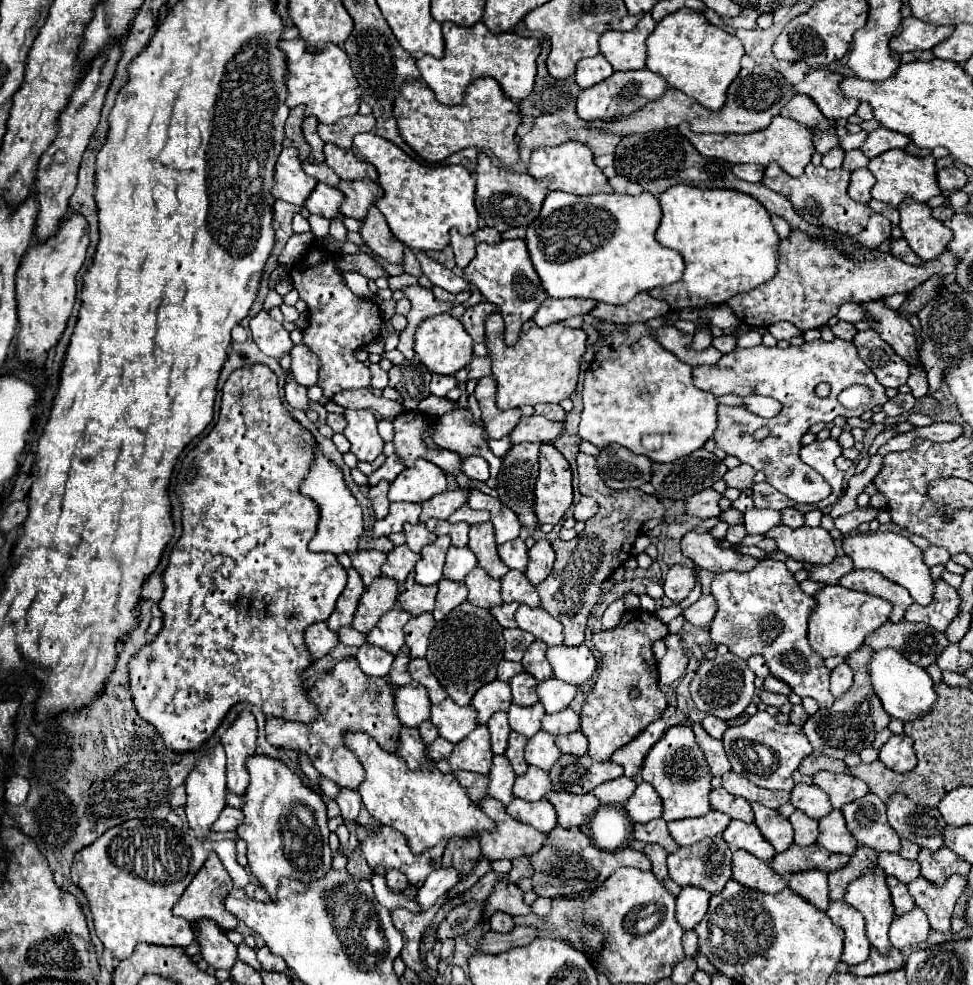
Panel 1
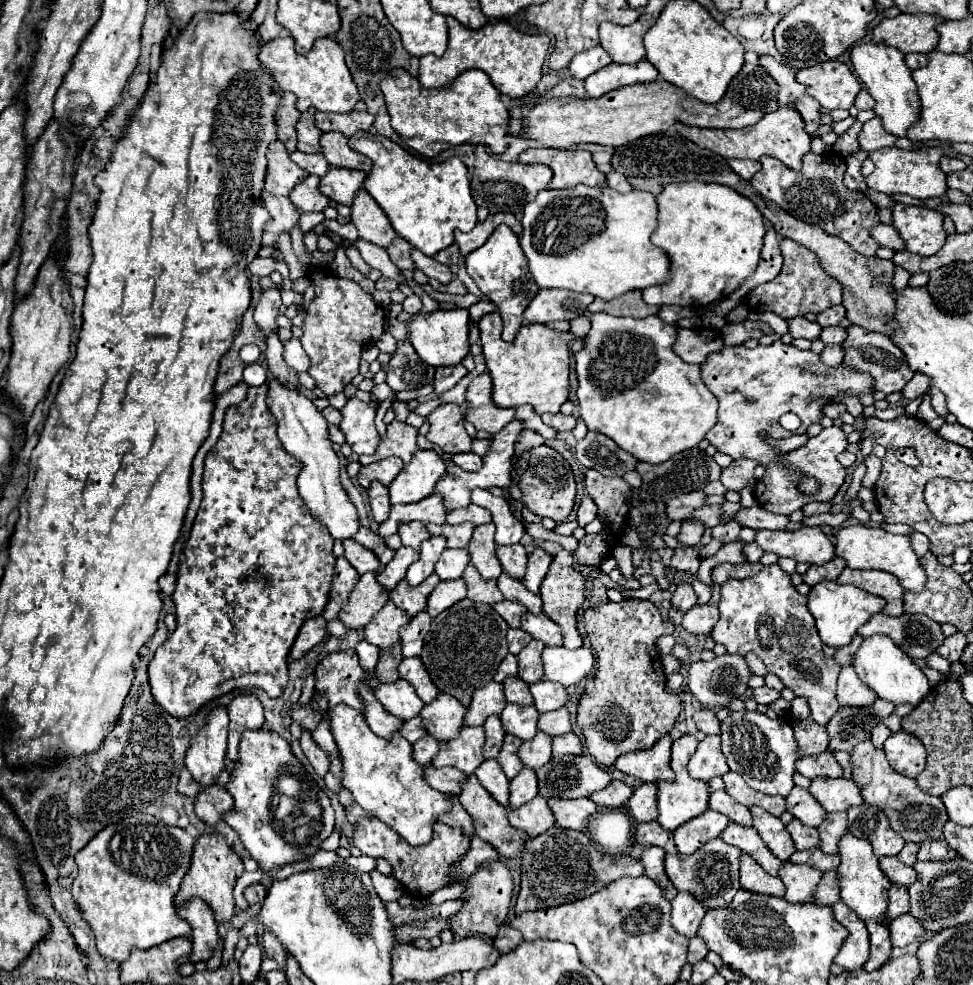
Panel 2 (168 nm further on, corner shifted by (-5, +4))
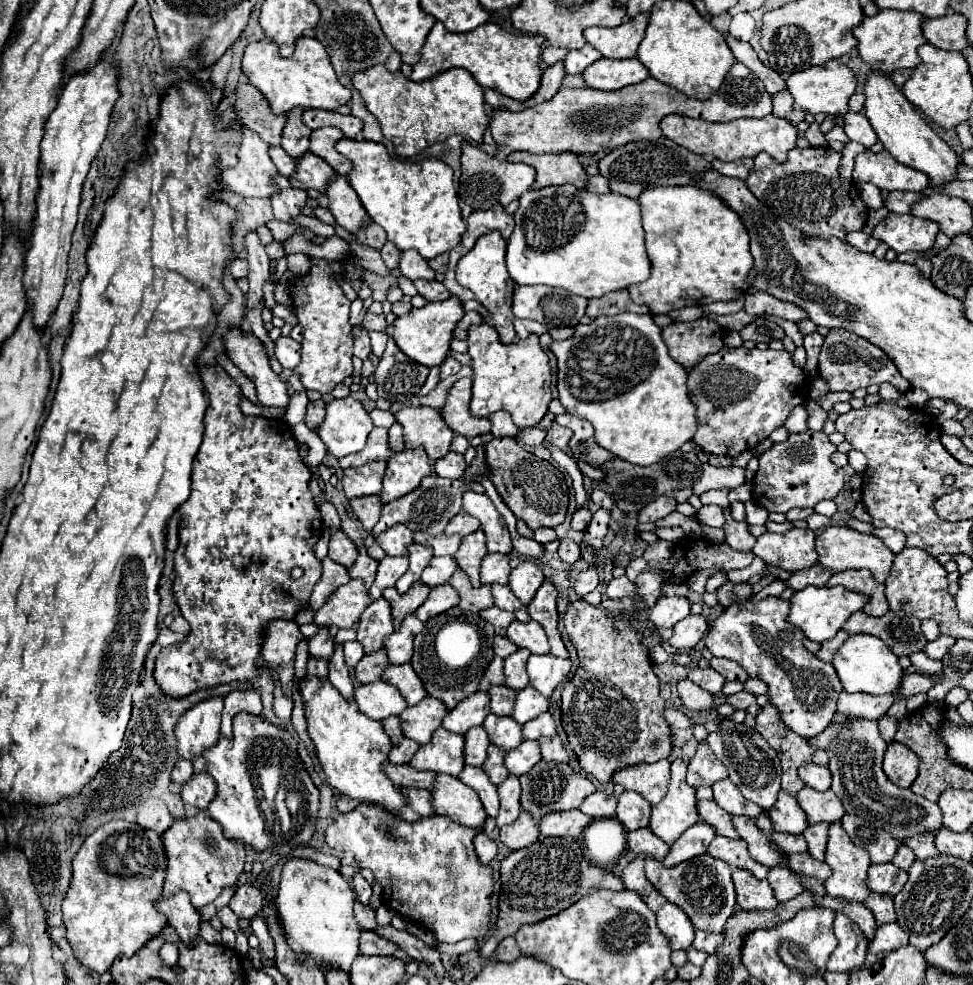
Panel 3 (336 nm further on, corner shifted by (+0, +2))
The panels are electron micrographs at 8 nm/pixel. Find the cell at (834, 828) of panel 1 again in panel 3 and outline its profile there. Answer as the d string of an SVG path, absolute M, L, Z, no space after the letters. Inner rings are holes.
M821 822L821 824L807 826L807 830L803 832L803 836L805 836L805 840L807 840L807 846L809 846L809 854L811 854L813 858L817 858L819 862L823 862L823 858L825 858L827 828L829 828L829 824L827 824L827 822Z

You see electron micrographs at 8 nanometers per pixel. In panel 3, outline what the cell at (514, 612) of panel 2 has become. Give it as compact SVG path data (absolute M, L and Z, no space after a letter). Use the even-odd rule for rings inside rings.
M487 608L487 610L483 610L483 612L479 612L481 614L481 618L485 620L485 622L489 622L489 624L493 624L493 628L495 628L495 634L505 634L507 632L507 626L515 620L515 616L513 614L509 614L509 612L505 612L505 610L501 610L501 608Z

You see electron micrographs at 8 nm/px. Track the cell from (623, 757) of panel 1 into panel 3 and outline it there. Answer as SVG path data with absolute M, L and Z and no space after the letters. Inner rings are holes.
M659 760L655 764L639 764L623 768L611 778L615 784L621 784L625 790L641 794L651 806L663 800L669 784L669 760Z

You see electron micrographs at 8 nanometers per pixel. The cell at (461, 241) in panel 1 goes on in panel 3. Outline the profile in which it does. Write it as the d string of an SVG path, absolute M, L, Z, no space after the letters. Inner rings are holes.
M491 206L491 210L475 210L467 218L467 230L461 238L461 244L463 248L471 250L477 238L491 230L499 230L503 238L509 238L511 226L513 226L513 216L505 212L503 206Z

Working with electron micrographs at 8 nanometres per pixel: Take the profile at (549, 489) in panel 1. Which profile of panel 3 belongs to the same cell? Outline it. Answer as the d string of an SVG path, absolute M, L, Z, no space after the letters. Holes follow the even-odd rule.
M493 438L483 448L487 468L491 468L491 482L495 484L503 502L519 520L523 520L531 530L555 528L563 524L569 490L559 468L521 448L515 438Z

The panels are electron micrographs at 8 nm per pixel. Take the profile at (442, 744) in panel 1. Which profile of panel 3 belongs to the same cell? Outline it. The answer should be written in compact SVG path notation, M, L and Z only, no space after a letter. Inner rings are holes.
M403 738L403 742L399 742L399 744L395 744L391 748L389 762L393 762L393 764L407 764L417 750L419 750L419 744L417 742L413 742L409 738Z

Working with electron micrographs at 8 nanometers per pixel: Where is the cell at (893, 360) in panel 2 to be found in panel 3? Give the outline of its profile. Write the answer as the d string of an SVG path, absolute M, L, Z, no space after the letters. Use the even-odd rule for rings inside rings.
M833 328L825 336L825 342L819 354L819 376L827 382L831 392L841 392L841 390L853 392L857 388L867 388L871 384L883 384L883 382L893 384L899 392L907 392L911 388L911 384L901 378L899 370L881 348L841 328Z

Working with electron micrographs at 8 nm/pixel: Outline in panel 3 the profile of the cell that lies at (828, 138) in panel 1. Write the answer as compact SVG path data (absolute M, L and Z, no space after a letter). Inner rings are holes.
M781 90L779 94L773 94L773 114L785 120L791 120L795 126L805 118L803 110L793 110L793 98L787 90Z

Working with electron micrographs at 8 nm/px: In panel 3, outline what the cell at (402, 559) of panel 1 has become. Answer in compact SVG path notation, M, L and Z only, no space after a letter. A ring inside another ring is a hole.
M385 556L385 558L381 558L377 578L369 590L369 598L377 600L385 588L395 586L395 582L403 576L407 566L409 566L407 556Z

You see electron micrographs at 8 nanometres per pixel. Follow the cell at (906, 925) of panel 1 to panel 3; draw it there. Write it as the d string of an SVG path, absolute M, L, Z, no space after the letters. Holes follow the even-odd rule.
M891 922L891 924L883 924L875 930L873 940L869 942L869 952L871 954L885 954L885 952L893 952L901 946L905 946L909 942L907 932L903 932L899 928L899 924Z

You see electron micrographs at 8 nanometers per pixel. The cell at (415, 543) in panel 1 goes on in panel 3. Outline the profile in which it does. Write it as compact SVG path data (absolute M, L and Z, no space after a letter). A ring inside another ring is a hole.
M403 524L391 526L391 530L375 536L375 542L387 556L407 556L407 546L413 542L413 532Z

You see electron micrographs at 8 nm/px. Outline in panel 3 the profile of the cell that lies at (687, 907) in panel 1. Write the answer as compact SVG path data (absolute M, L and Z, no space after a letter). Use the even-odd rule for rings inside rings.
M665 902L657 912L657 926L669 940L669 946L673 946L673 950L687 950L691 946L695 932L689 918L683 914L683 910L679 910L679 906Z

